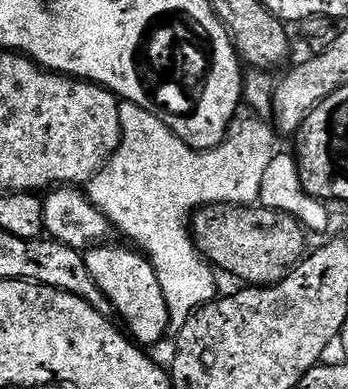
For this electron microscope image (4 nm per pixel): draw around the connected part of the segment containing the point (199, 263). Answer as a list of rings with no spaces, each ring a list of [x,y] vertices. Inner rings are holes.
[[[129,104],[122,109],[121,112],[121,143],[116,152],[113,153],[112,158],[106,162],[105,167],[87,183],[87,197],[99,212],[109,221],[110,227],[114,231],[126,234],[130,238],[134,247],[140,248],[147,255],[149,263],[157,267],[157,275],[159,276],[159,284],[163,288],[163,296],[167,300],[167,308],[169,309],[169,321],[174,327],[179,328],[188,320],[190,314],[194,310],[199,310],[203,306],[208,306],[210,302],[218,297],[217,278],[214,267],[202,258],[201,253],[197,251],[197,245],[193,242],[193,235],[191,233],[191,215],[201,210],[204,206],[252,206],[260,199],[261,189],[263,188],[263,176],[267,176],[267,168],[274,160],[274,151],[269,151],[269,146],[256,134],[253,130],[237,130],[234,129],[232,133],[226,137],[224,142],[219,143],[214,150],[192,150],[189,145],[183,140],[176,138],[166,126],[161,122],[154,122],[144,110],[140,110],[138,106]]]

